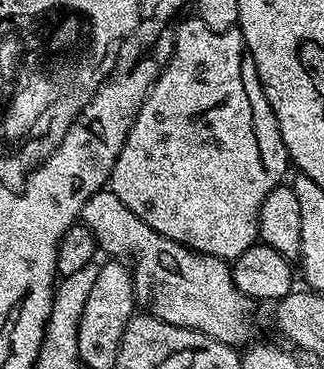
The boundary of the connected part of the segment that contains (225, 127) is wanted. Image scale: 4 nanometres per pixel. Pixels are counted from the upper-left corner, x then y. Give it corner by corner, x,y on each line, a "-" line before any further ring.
189,16
189,19
185,23
183,22
176,27
173,36
173,55
169,57
169,65
157,77
157,81
153,83
141,109
137,111
133,127
127,132
127,140
115,160
113,171
109,173
108,185
113,194
119,196
119,200
123,200
123,204
127,204
127,208
131,208
131,212
135,212
135,216
139,216
139,220
143,220
155,232
159,232
192,250
198,250
216,258
232,260
258,241
259,208
263,204
267,192
282,185
284,178
281,177
284,176
285,169
290,169
291,166
289,153
283,144
283,136
279,132
275,112
263,92
253,57
240,29
215,32
211,28
207,28
207,24
203,24
203,20
199,20
195,16

